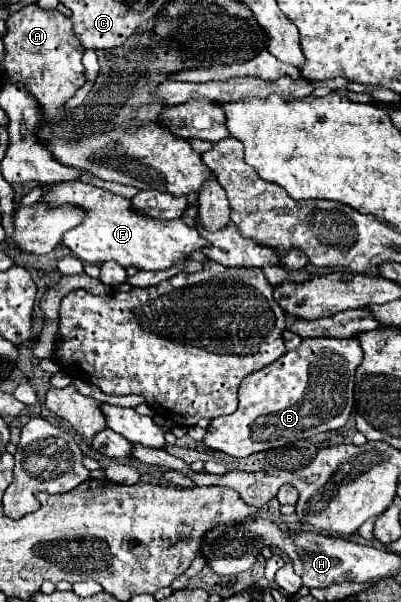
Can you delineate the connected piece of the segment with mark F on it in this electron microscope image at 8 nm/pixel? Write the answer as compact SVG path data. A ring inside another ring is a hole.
M66 181L54 185L48 193L42 195L42 201L52 207L74 203L86 209L86 219L82 225L66 231L62 243L86 263L106 263L110 259L118 261L122 267L136 267L138 271L164 271L172 265L184 263L194 251L208 247L210 243L198 233L198 229L188 227L182 219L174 221L154 221L138 215L130 207L130 199L114 195L106 189L84 185L78 181Z

